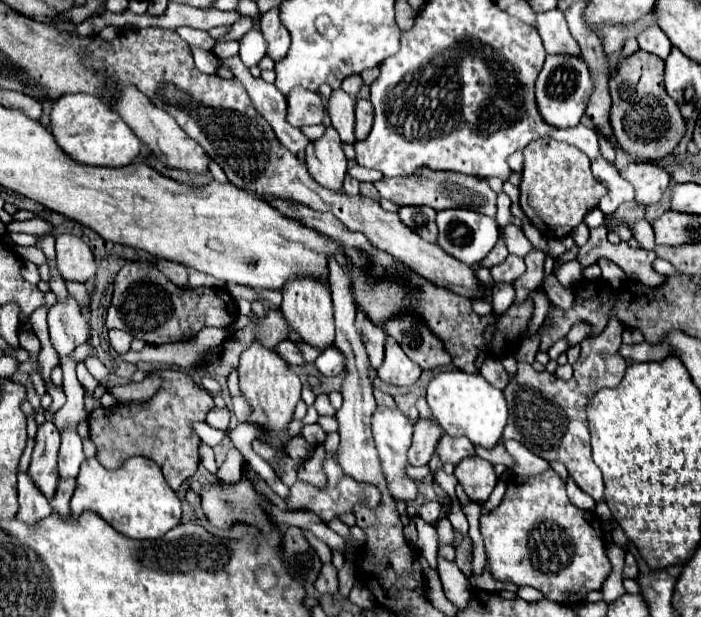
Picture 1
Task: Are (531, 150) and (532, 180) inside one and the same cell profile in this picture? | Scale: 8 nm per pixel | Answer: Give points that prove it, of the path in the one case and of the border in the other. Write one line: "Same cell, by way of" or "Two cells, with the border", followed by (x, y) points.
Same cell, by way of (531, 165)

